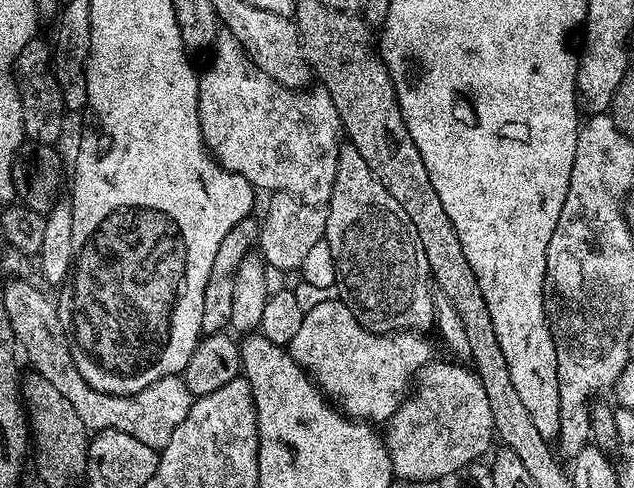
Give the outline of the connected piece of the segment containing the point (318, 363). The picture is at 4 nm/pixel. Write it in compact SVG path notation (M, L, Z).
M334 296L303 313L300 328L296 336L292 336L288 349L296 364L305 368L314 383L322 389L323 394L347 418L369 420L374 424L385 424L390 421L390 417L406 401L408 391L415 385L416 379L429 367L435 357L426 336L413 330L399 330L393 334L374 334L368 328L361 326L356 316L352 316L345 302Z

